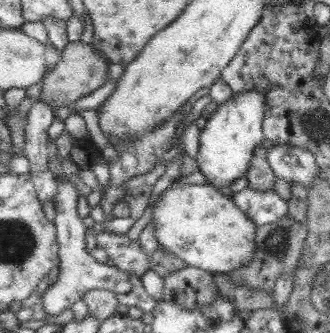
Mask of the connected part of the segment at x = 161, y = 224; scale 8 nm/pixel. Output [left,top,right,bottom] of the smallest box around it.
[152,183,257,275]

